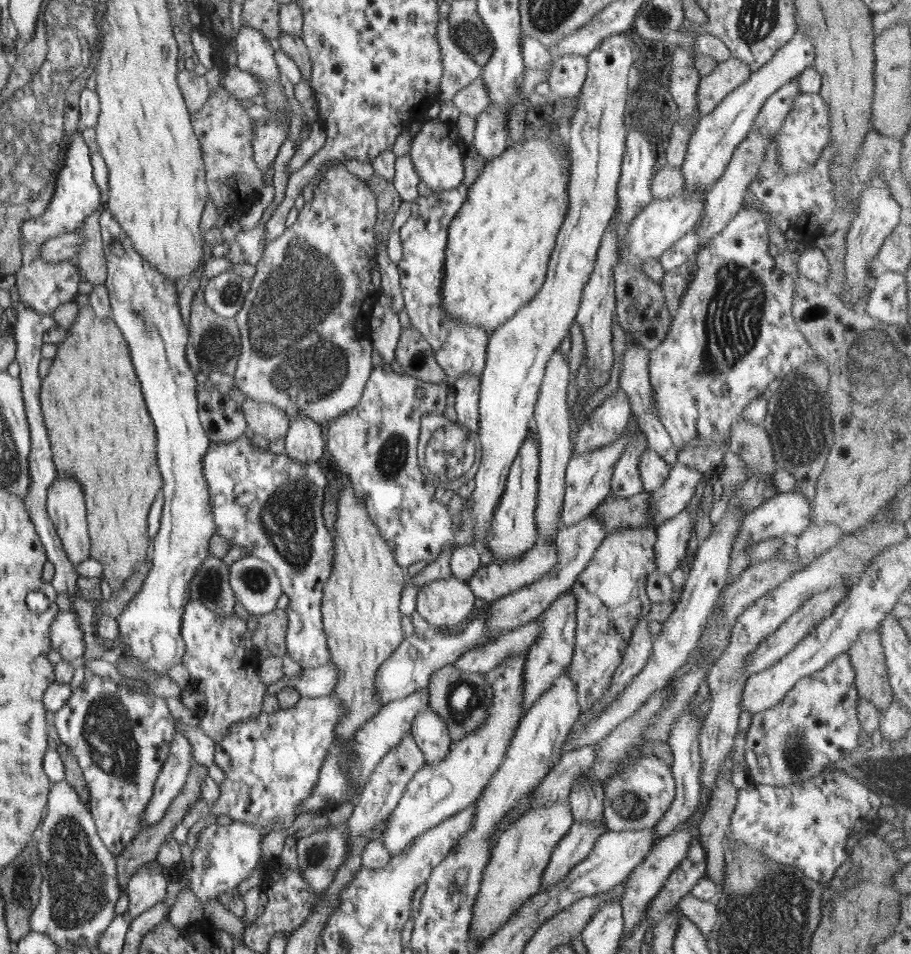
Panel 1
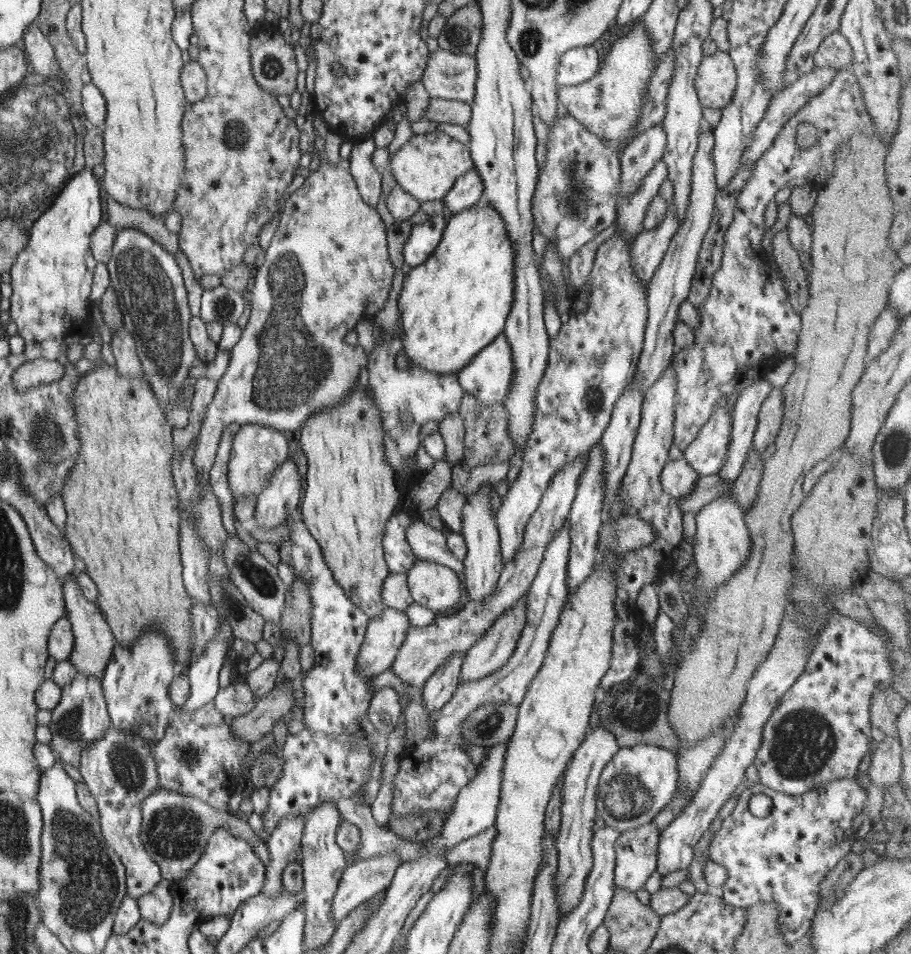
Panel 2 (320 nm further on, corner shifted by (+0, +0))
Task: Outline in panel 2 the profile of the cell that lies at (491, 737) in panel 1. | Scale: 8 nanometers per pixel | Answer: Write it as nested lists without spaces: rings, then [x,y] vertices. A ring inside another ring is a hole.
[[[394,853],[351,862],[344,870],[331,904],[338,924],[350,911],[384,891],[392,882],[396,870],[402,864]]]

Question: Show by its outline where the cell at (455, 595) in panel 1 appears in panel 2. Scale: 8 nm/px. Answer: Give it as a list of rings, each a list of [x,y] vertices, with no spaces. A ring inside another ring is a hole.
[[[418,560],[407,572],[407,585],[414,603],[436,614],[456,607],[462,598],[457,572],[434,561]]]

